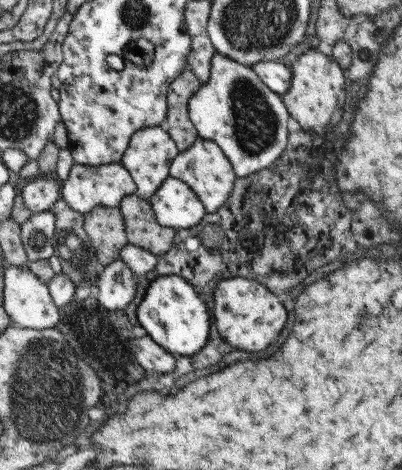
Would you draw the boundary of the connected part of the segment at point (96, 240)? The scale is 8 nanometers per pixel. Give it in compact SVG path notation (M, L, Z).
M97 207L93 212L84 214L83 227L92 241L91 245L94 247L100 263L108 265L110 262L120 259L120 250L129 242L126 236L125 222L118 207L114 209Z

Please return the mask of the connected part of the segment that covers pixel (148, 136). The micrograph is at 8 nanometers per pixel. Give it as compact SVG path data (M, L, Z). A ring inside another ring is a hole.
M164 125L140 128L134 132L120 163L131 174L136 183L135 194L142 199L150 200L152 194L160 188L160 184L170 177L170 164L178 156L178 153L176 143Z

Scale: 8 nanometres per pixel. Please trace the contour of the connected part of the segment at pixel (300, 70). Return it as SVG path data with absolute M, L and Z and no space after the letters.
M310 48L302 56L298 56L290 69L292 82L288 92L282 94L281 98L291 118L306 132L316 132L316 134L328 132L328 128L338 124L338 116L342 116L344 112L345 72L332 56L327 56L316 48Z

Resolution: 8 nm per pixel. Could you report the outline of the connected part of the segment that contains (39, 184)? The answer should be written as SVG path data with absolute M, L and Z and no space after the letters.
M54 175L34 177L21 191L24 207L33 214L48 211L61 199L61 183Z

